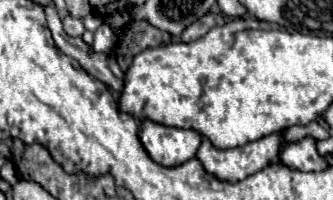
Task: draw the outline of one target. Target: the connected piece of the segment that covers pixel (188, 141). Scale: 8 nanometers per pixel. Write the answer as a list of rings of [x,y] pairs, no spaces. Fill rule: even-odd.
[[[144,120],[140,140],[154,162],[162,166],[180,166],[196,156],[202,134],[196,130],[168,128],[152,120]]]

